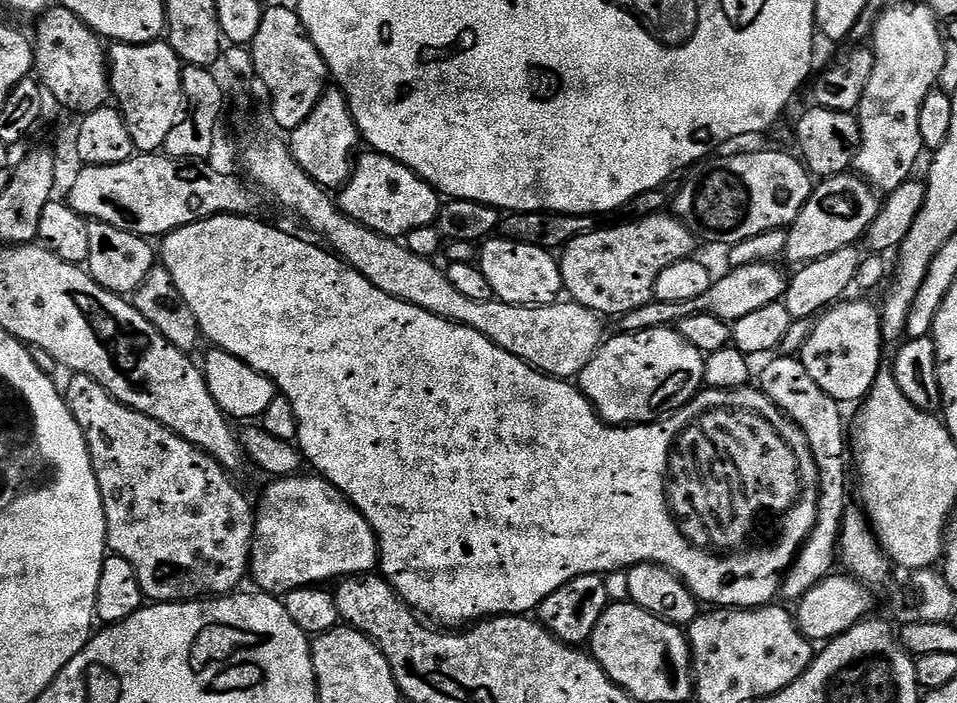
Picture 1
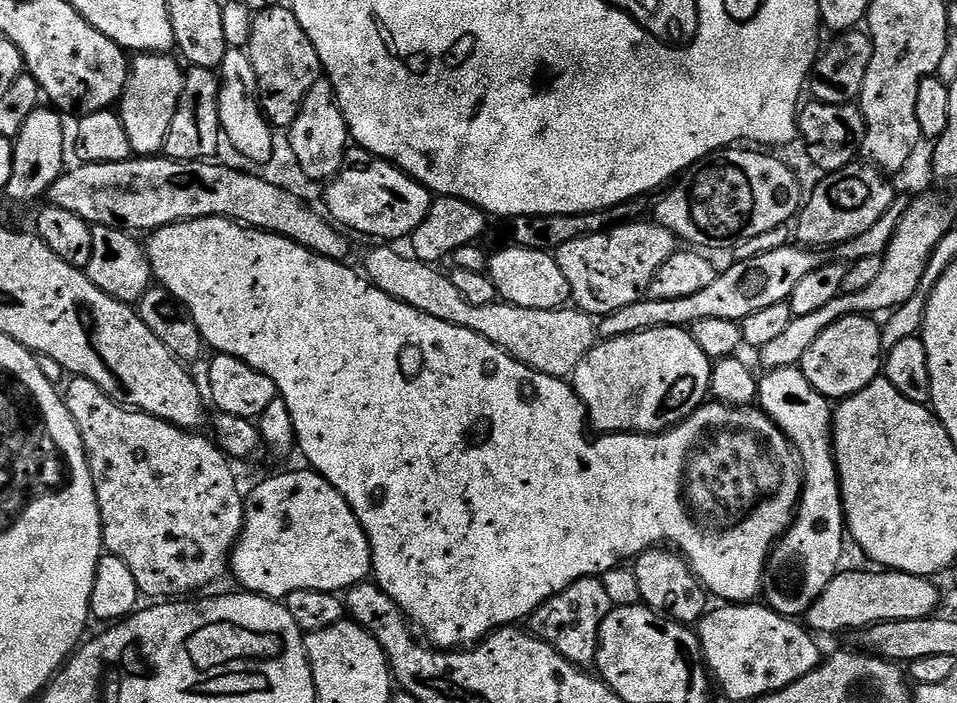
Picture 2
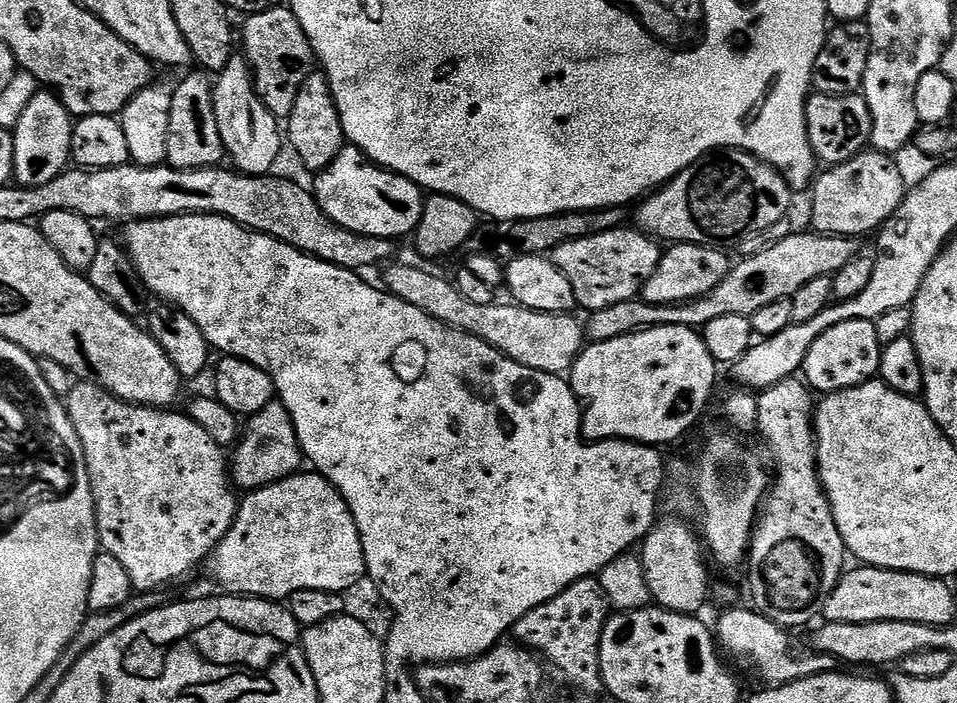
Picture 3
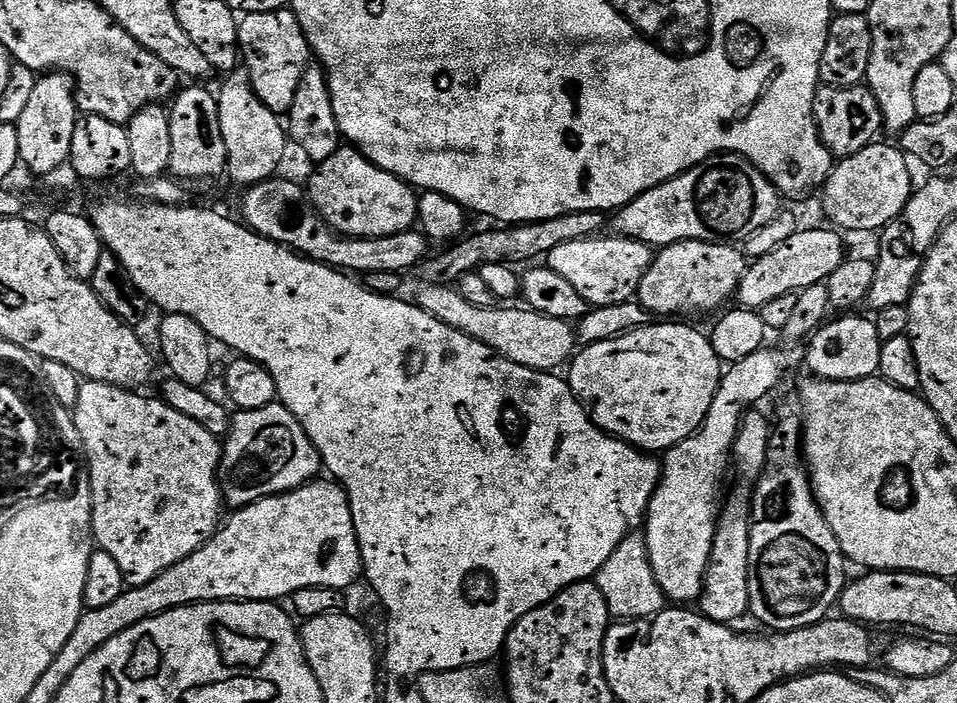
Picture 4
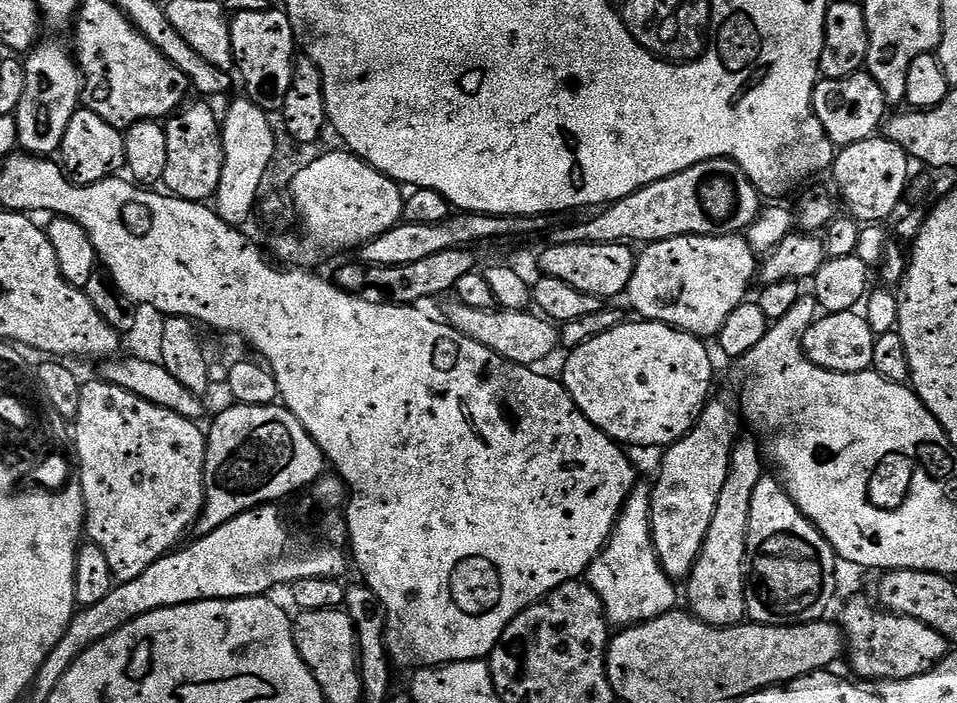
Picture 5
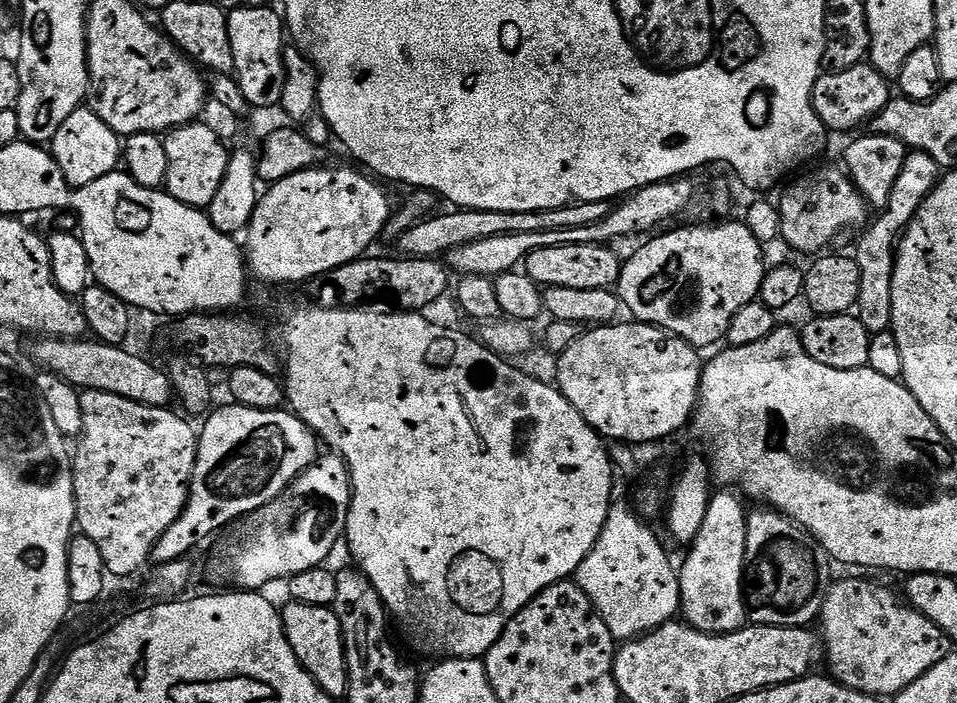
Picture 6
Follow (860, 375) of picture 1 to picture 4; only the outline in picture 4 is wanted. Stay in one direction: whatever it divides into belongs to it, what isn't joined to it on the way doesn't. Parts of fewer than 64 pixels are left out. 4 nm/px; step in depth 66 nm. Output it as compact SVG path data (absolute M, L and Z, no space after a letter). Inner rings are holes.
M844 314L841 320L829 319L807 341L806 364L813 377L822 380L865 380L880 371L880 346L875 319L860 314Z

